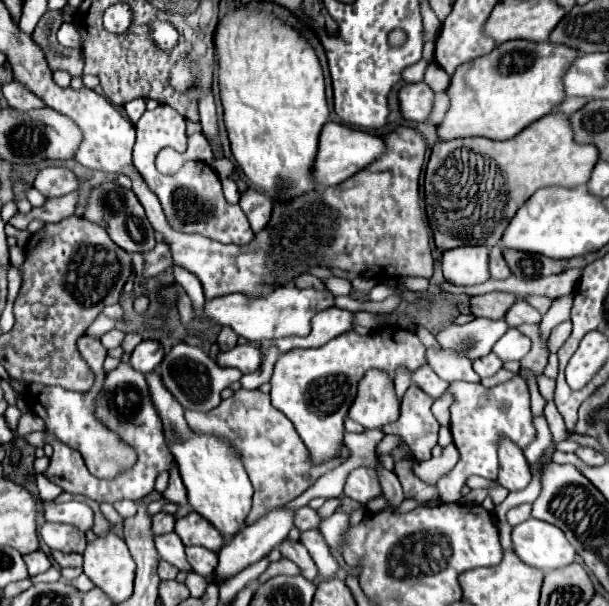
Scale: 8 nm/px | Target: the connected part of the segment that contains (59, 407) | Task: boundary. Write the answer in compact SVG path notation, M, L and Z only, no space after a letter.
M84 334L78 338L78 350L96 374L96 382L94 382L92 390L82 394L82 392L70 392L70 390L64 390L58 386L30 384L30 386L26 386L26 402L28 402L30 410L44 420L46 432L54 434L66 446L70 446L82 454L84 464L90 470L90 474L112 480L114 476L118 476L118 472L126 472L126 468L134 466L136 452L134 452L134 448L130 448L130 444L126 444L124 440L118 440L118 436L114 436L114 432L110 432L96 418L96 412L94 412L96 396L100 394L100 390L104 386L104 378L106 378L106 372L102 368L104 358L106 358L106 348L100 344L100 338Z

